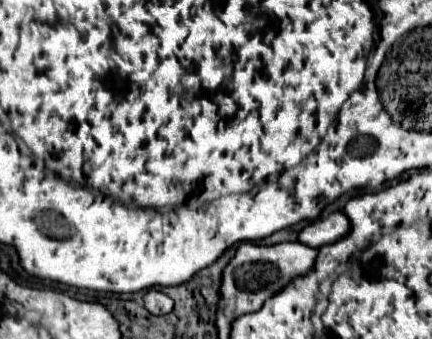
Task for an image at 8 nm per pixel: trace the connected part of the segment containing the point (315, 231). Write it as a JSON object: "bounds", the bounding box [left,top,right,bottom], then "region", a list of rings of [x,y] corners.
{"bounds":[298,212,350,248],"region":[[[334,212],[326,218],[318,218],[316,222],[312,222],[310,226],[306,226],[298,240],[312,246],[312,248],[320,248],[326,244],[332,244],[340,238],[344,238],[350,232],[350,220],[346,218],[346,214],[342,212]]]}

